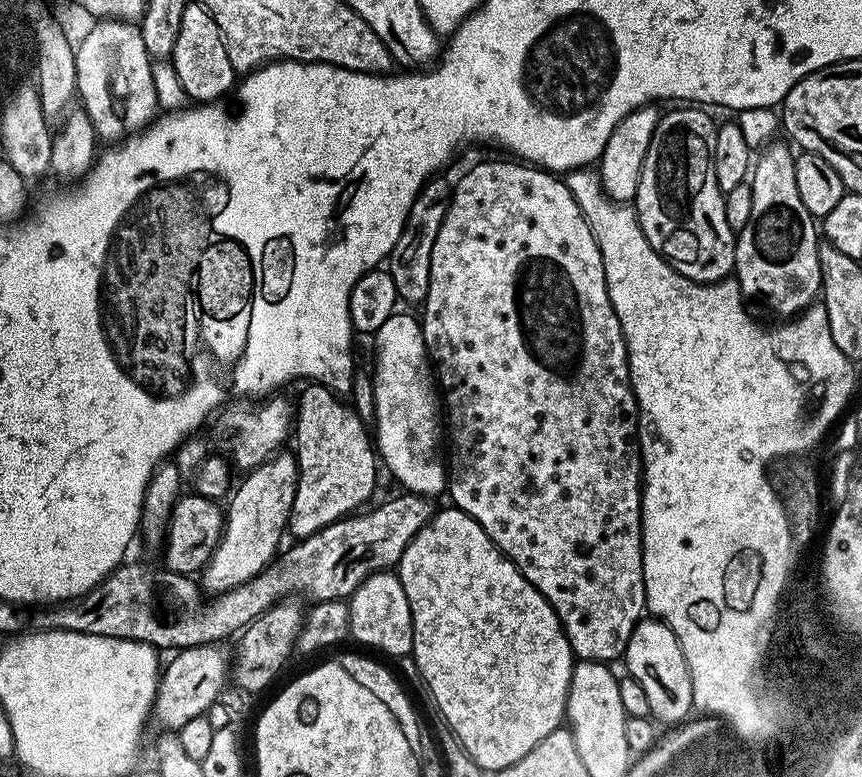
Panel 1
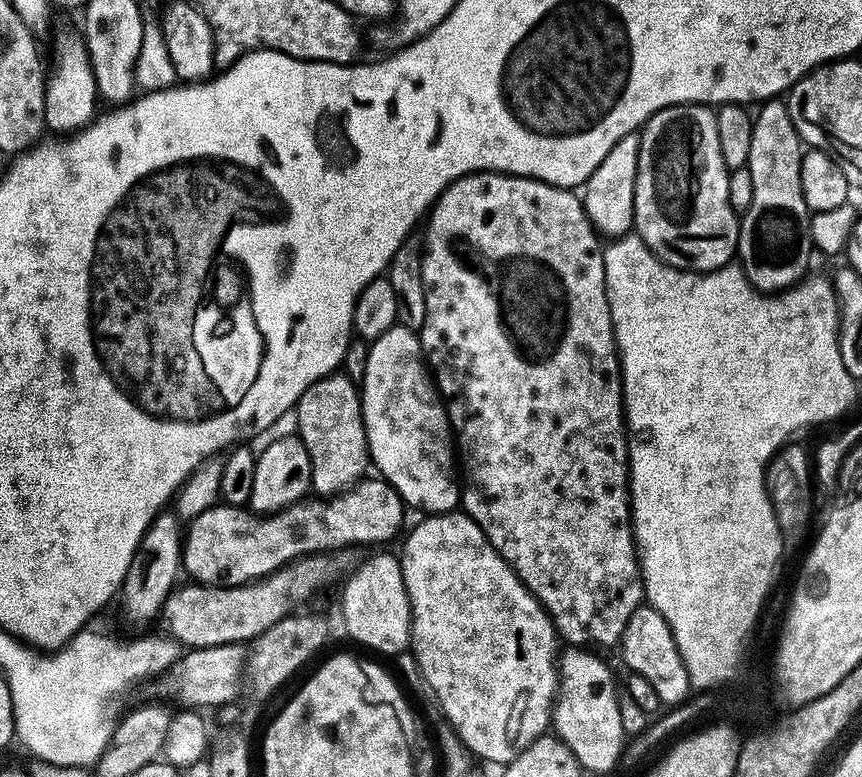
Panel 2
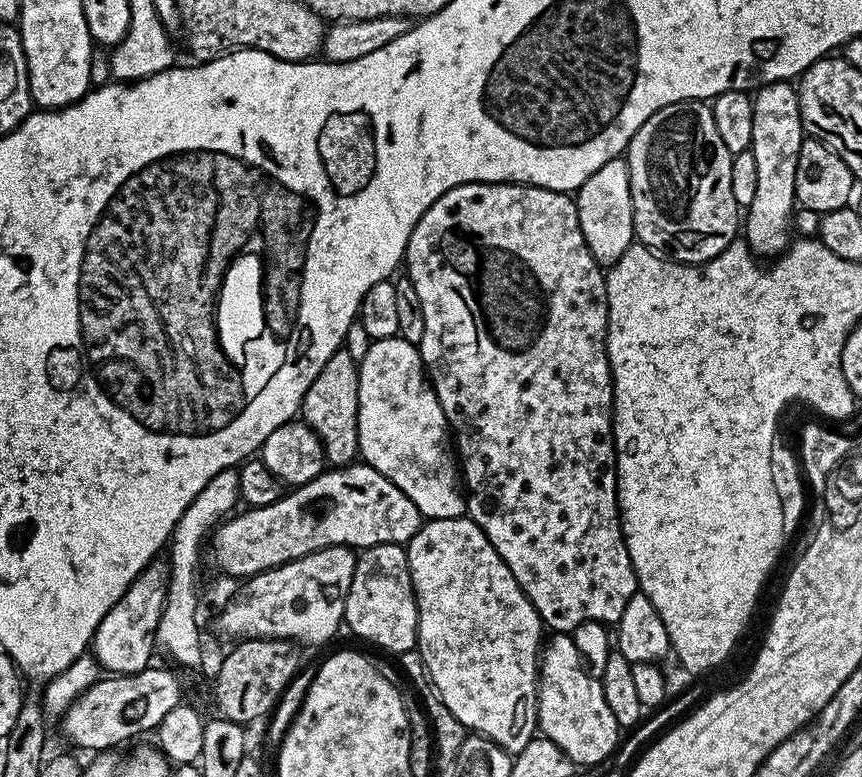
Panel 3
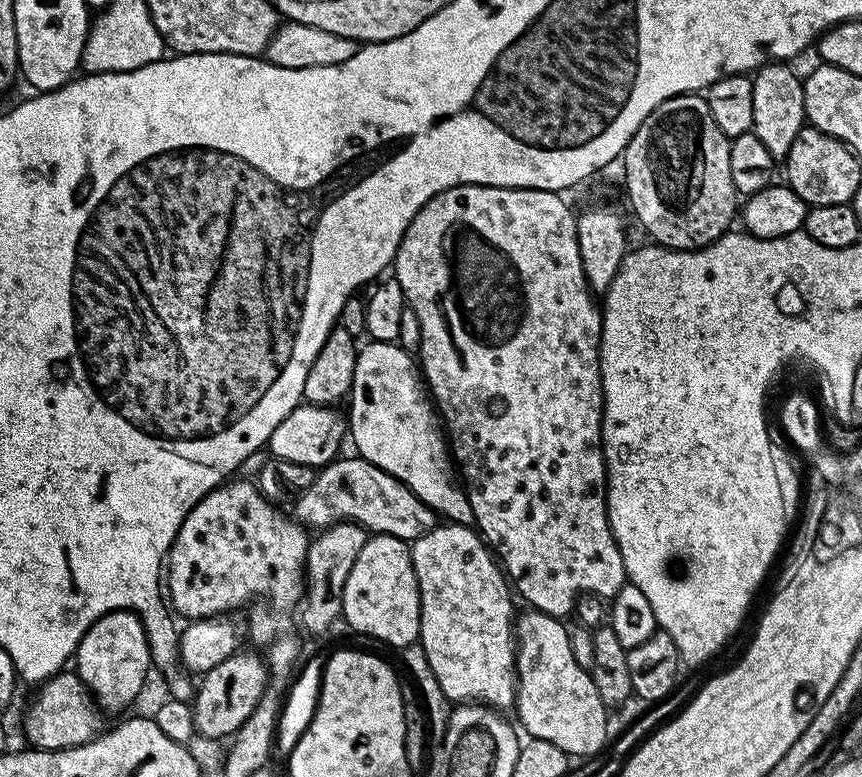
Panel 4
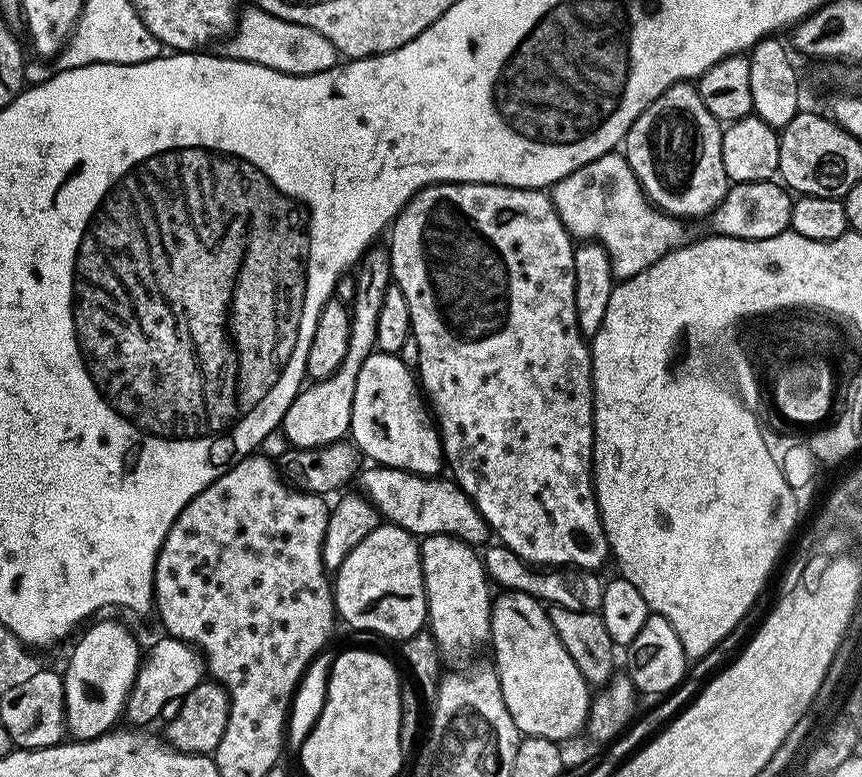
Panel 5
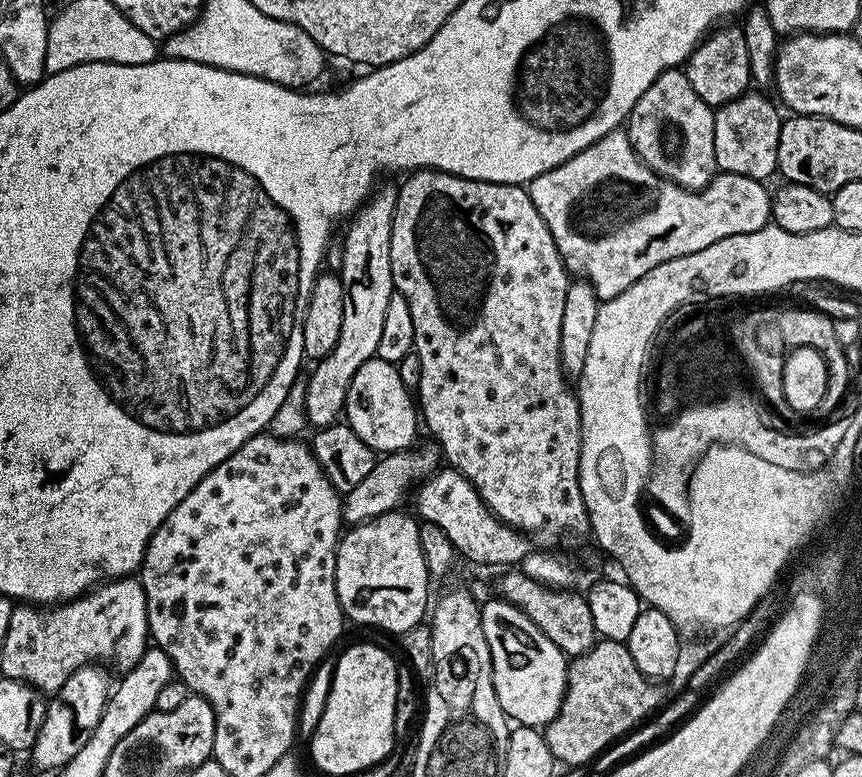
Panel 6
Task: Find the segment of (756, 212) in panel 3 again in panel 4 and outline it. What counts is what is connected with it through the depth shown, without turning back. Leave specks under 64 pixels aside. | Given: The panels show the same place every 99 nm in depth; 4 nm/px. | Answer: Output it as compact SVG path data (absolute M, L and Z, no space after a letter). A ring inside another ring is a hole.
M784 62L765 64L756 69L752 76L754 86L754 122L752 133L766 146L766 150L774 158L787 157L790 146L794 146L794 138L798 138L798 130L805 127L804 114L804 82L796 72Z

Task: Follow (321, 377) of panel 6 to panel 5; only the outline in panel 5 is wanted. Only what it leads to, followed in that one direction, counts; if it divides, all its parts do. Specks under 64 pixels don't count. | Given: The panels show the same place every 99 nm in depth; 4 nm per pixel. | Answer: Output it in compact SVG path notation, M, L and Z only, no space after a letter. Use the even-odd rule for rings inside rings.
M380 246L369 248L358 265L355 277L356 293L350 305L352 321L346 358L342 358L342 366L338 366L333 376L301 387L294 402L290 402L282 421L282 431L291 447L321 448L349 435L354 410L354 386L358 386L358 370L362 370L362 362L366 362L366 358L372 355L375 349L378 310L382 310L382 298L390 283L387 251Z

